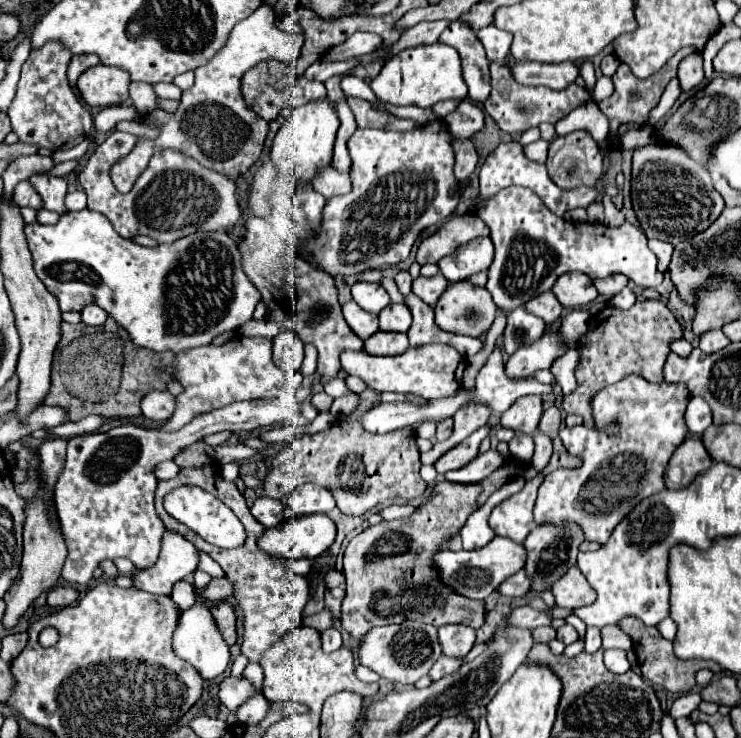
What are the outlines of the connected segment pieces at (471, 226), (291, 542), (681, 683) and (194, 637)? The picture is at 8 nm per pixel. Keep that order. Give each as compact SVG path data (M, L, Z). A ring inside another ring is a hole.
M455 216L443 228L439 228L433 236L421 242L417 250L417 262L423 264L437 264L443 256L449 256L457 250L457 246L477 238L487 236L489 228L475 216Z
M311 514L311 516L295 516L291 520L285 520L277 528L269 528L263 532L263 536L257 540L259 548L275 558L287 558L287 560L299 560L299 558L315 558L323 554L335 540L335 524L325 514Z
M623 618L621 624L619 624L633 640L633 650L637 654L637 662L639 662L639 668L641 668L641 674L643 678L651 680L653 684L659 684L663 686L665 690L669 692L675 692L675 694L685 694L689 690L695 688L695 674L697 670L701 668L711 668L715 674L721 674L721 666L715 664L715 662L709 662L709 660L681 660L673 654L673 646L669 640L665 640L657 628L649 628L645 626L639 618Z
M197 600L189 610L183 612L179 626L173 634L173 648L175 648L177 656L181 656L183 660L193 664L205 680L223 674L229 664L229 646L227 646L221 630L215 626L211 608L207 606L207 602L201 602L201 600Z

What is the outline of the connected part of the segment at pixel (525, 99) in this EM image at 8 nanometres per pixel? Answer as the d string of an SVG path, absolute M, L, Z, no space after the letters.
M489 64L491 80L493 80L493 92L491 98L485 102L485 112L499 124L499 128L507 134L513 132L525 132L529 128L539 126L541 122L555 124L563 116L567 116L577 106L583 106L589 102L589 92L577 84L571 84L565 90L549 90L547 86L521 86L507 64Z

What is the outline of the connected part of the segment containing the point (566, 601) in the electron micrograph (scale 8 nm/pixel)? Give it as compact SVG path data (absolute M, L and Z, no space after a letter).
M577 566L569 568L567 574L559 578L551 590L555 596L555 604L559 608L575 610L579 606L587 606L595 602L595 590L589 586L589 582L585 580L585 576Z

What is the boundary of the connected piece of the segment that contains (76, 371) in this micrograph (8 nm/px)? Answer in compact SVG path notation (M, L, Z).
M83 322L79 324L61 324L61 342L57 344L55 358L53 358L53 370L51 370L51 390L45 398L45 404L51 406L63 406L69 410L69 420L77 422L87 414L101 414L105 418L133 418L141 416L141 400L145 394L153 390L167 390L167 384L175 380L173 374L163 372L157 374L161 368L173 366L173 352L153 352L145 350L143 346L133 344L131 340L125 340L117 332L105 332L105 330L89 330Z

